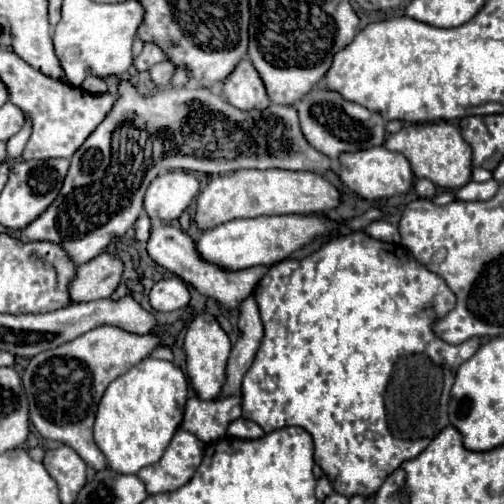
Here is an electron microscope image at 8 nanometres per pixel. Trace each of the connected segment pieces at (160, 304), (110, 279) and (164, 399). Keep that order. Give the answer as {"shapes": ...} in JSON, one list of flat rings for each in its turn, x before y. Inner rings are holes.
{"shapes":[[[172,276,166,280,160,280,150,290,150,306,158,312,170,312,188,306,190,292,184,280]],[[102,252,94,260,78,266,76,278,70,284,72,302,108,298,116,290,122,270,124,262,116,252]],[[144,358,126,374,112,380,98,404,94,424,94,440,110,468,120,474,136,474,140,468,156,464,182,424,186,398,186,376,168,360]]]}

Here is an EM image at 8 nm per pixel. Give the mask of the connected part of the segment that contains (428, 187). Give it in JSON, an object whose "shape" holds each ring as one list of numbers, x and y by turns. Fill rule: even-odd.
{"shape":[[416,179,414,184,414,190,420,197,432,197,436,195,436,186,426,179]]}

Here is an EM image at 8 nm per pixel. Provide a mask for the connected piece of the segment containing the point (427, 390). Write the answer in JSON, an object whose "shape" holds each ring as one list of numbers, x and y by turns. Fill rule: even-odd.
{"shape":[[362,230,334,238,328,244,320,246,316,252,308,254,306,258,286,258,270,266,266,276,254,288,254,300,258,304,260,318,264,324,264,338,254,358,254,366,250,366,242,382,242,418,256,422,264,432,274,432,284,426,300,426,308,430,314,438,314,462,326,472,338,494,344,494,348,498,354,494,374,494,390,472,394,472,404,460,418,456,448,426,446,412,450,402,450,388,454,386,454,376,458,368,470,356,474,356,480,346,480,338,470,338,462,344,448,344,436,336,434,324,454,308,456,296,454,292,450,292,448,284,438,274,430,272,424,264,418,264,418,260,414,260,400,244,380,242]]}

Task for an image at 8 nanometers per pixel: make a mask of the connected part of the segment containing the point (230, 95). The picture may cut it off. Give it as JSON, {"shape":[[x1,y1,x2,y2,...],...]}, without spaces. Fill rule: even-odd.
{"shape":[[246,56,238,62,234,72,222,82,222,94,232,106,240,110,266,108,270,104,262,80]]}

